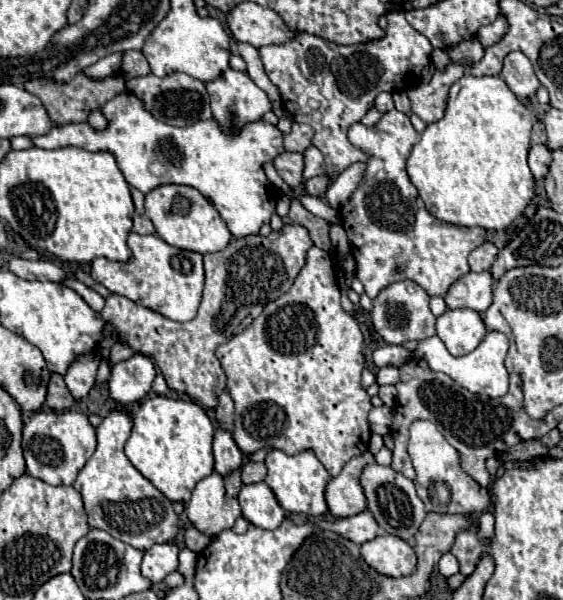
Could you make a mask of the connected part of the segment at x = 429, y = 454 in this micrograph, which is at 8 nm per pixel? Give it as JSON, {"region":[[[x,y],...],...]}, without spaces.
{"region":[[[415,420],[409,430],[409,456],[415,466],[417,496],[425,504],[427,512],[437,514],[469,514],[479,516],[491,508],[491,490],[479,486],[463,468],[459,452],[443,438],[433,422]]]}

